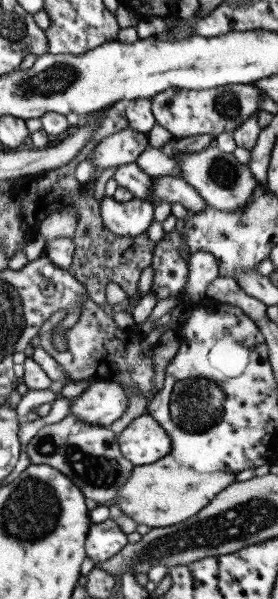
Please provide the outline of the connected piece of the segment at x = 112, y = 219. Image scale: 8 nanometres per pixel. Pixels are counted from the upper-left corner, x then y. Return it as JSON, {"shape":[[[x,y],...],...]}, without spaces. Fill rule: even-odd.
{"shape":[[[104,196],[100,202],[100,213],[104,225],[121,238],[146,233],[153,221],[154,204],[138,198],[118,202],[112,196]]]}

